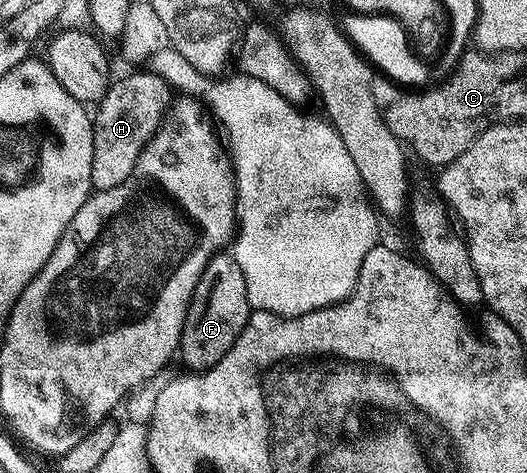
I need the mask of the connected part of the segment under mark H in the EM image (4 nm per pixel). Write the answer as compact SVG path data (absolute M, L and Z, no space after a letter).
M157 72L130 74L127 78L111 81L106 95L93 111L94 147L92 148L92 176L90 185L95 191L116 188L134 170L146 145L155 138L158 129L154 122L163 125L158 114L167 117L172 106L172 88Z

